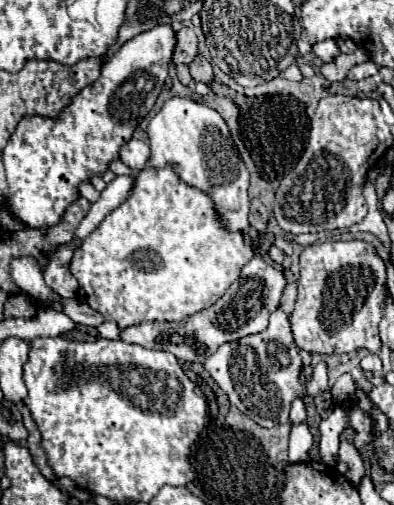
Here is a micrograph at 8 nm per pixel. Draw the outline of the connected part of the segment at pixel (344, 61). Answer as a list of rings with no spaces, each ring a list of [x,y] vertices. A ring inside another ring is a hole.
[[[358,48],[354,54],[340,54],[334,62],[324,64],[320,68],[320,72],[322,72],[324,78],[328,78],[332,82],[340,82],[340,80],[346,78],[346,74],[348,74],[348,70],[352,66],[356,66],[356,64],[360,64],[364,60],[368,60],[368,54],[366,54],[364,48]]]

